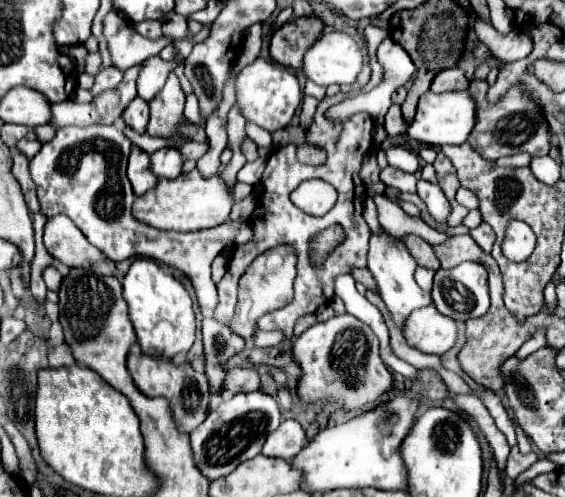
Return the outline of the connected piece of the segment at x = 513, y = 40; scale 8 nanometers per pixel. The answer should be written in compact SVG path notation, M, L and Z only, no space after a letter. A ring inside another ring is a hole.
M481 17L473 23L473 29L475 29L477 37L491 49L495 59L499 59L503 63L523 59L533 49L533 41L523 31L517 31L517 29L503 35L489 21L485 21Z

